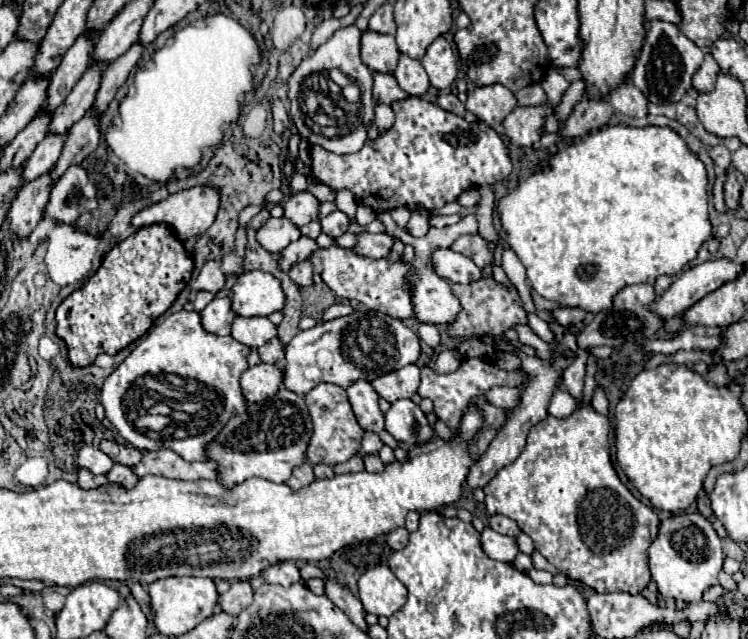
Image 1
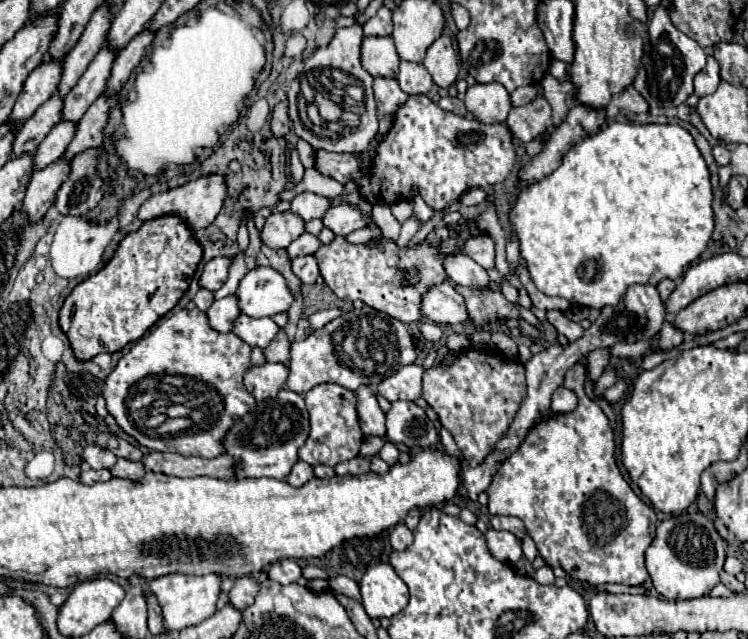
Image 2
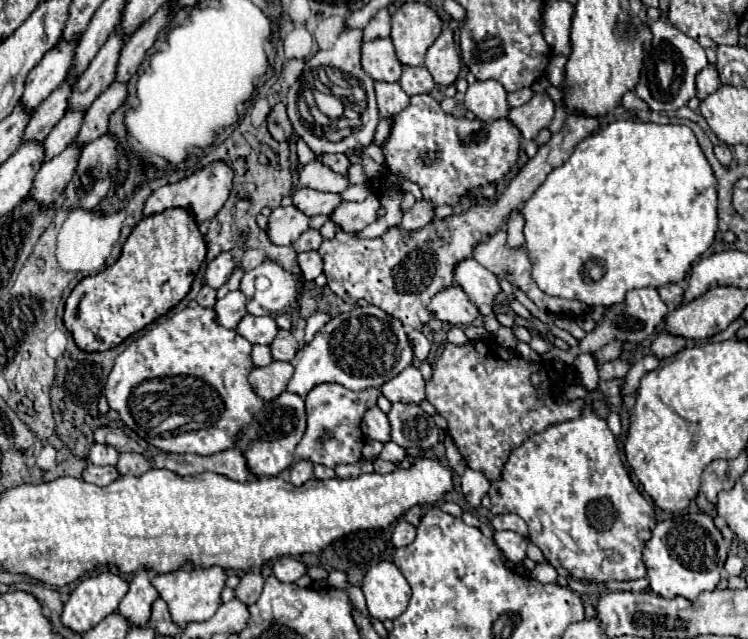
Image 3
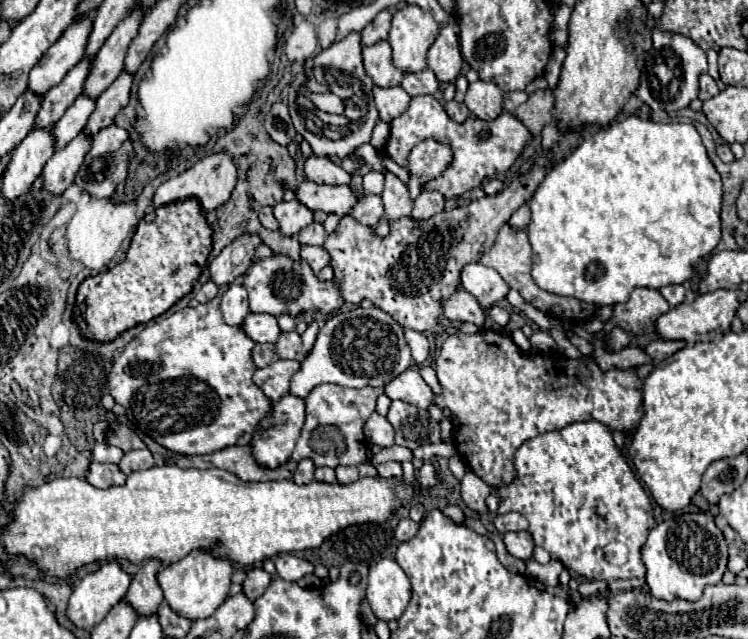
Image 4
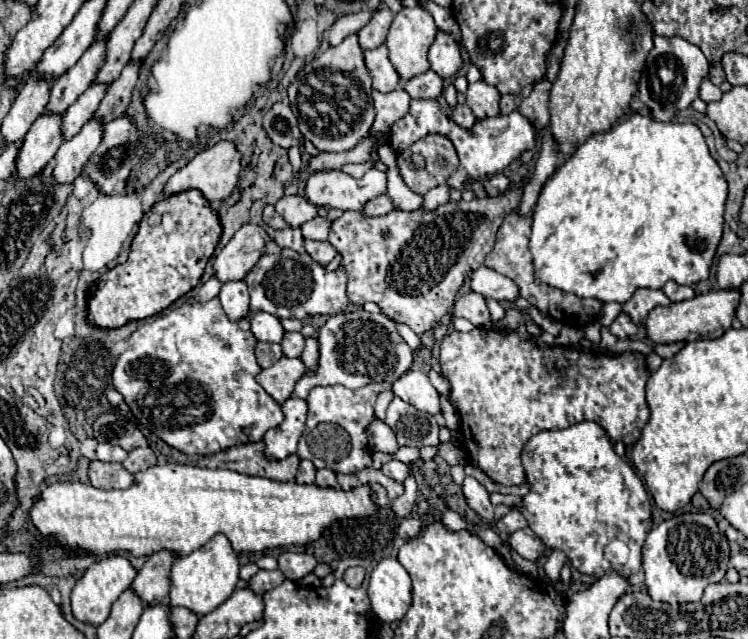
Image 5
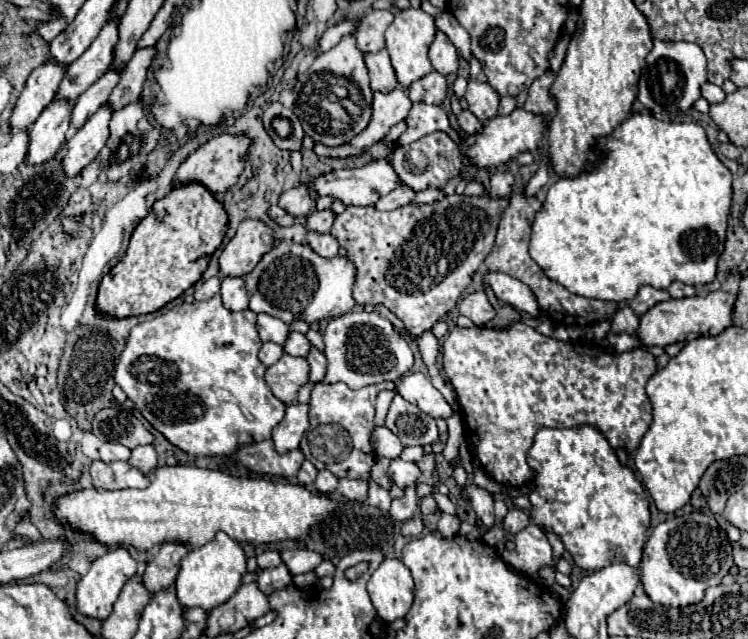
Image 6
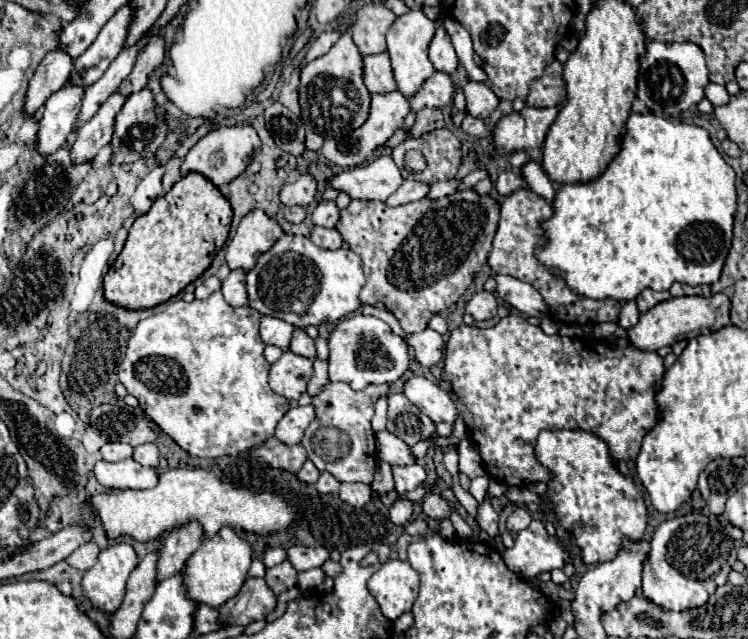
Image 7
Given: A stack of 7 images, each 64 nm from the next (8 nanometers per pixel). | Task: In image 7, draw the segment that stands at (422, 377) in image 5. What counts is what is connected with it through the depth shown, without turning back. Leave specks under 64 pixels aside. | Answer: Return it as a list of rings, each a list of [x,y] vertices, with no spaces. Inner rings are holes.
[[[412,376],[404,382],[402,392],[414,406],[418,406],[426,416],[430,416],[436,424],[448,422],[454,424],[458,418],[458,410],[454,402],[448,398],[448,394],[434,382],[430,382],[424,376]]]

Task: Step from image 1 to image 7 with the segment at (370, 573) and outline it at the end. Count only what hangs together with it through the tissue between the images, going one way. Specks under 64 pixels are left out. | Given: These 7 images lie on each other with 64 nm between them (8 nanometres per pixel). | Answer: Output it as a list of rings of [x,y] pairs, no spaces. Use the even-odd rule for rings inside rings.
[[[388,560],[386,564],[380,566],[378,572],[372,574],[372,578],[368,580],[368,592],[374,596],[374,600],[378,602],[382,614],[388,620],[396,620],[400,614],[410,612],[412,604],[418,596],[418,574],[412,570],[412,566],[408,562],[402,560]]]

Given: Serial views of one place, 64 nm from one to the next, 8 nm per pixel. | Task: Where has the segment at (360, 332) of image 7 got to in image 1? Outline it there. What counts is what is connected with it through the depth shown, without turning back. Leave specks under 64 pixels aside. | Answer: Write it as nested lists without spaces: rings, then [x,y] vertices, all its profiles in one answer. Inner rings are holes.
[[[356,310],[350,316],[342,316],[342,318],[336,318],[330,322],[318,322],[314,328],[298,332],[290,340],[290,344],[286,346],[284,386],[288,390],[296,392],[298,396],[304,396],[306,392],[310,392],[320,382],[332,382],[332,384],[338,384],[342,388],[352,384],[352,380],[372,382],[376,376],[382,376],[384,372],[414,364],[420,358],[420,354],[422,354],[422,346],[420,346],[418,334],[414,330],[410,330],[402,320],[380,314],[380,312],[372,312],[372,310],[366,310],[366,312]]]

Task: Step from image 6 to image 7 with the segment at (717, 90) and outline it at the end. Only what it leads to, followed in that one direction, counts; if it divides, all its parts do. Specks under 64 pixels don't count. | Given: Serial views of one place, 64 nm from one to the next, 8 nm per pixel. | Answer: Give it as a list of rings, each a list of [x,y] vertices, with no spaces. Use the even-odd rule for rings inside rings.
[[[712,82],[706,86],[704,94],[706,94],[706,98],[708,98],[714,106],[722,106],[722,104],[726,104],[728,98],[730,98],[724,86],[720,86],[720,84],[712,84]]]

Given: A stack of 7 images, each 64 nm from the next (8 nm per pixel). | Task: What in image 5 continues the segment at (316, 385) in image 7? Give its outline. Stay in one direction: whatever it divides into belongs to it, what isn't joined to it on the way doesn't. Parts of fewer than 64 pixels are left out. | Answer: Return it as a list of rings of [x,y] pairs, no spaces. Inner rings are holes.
[[[312,336],[306,338],[306,346],[304,346],[304,352],[300,358],[308,368],[316,368],[316,338],[312,338]]]

